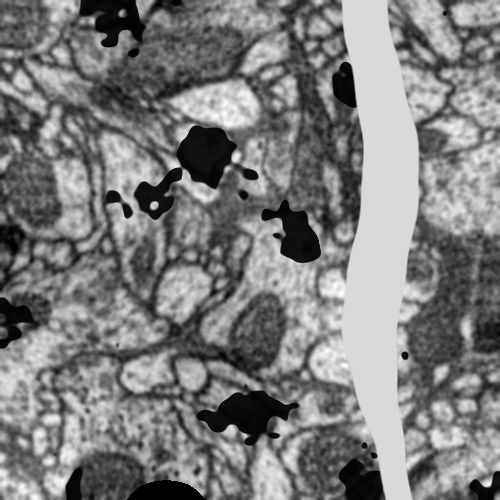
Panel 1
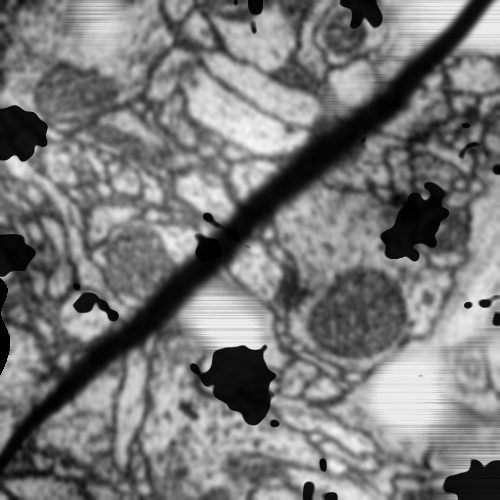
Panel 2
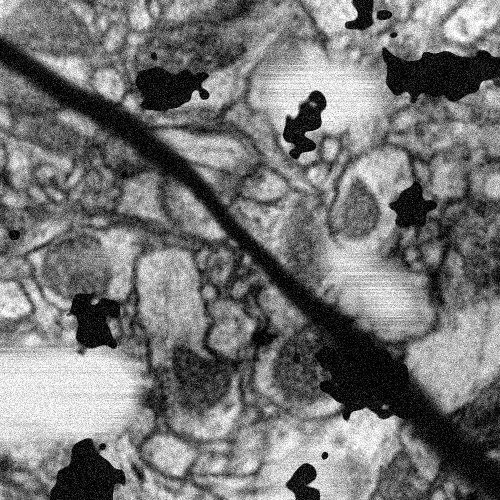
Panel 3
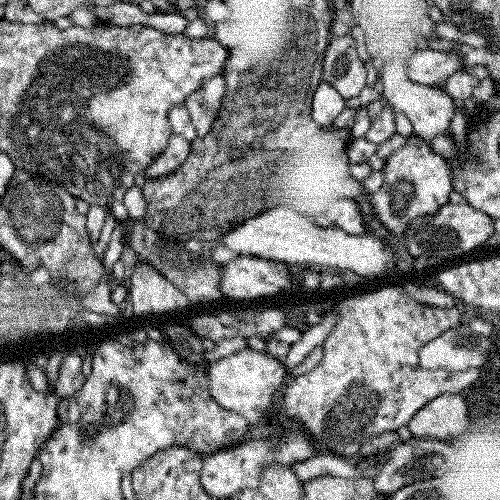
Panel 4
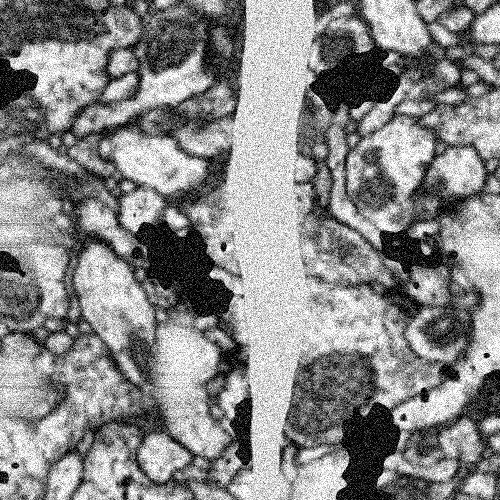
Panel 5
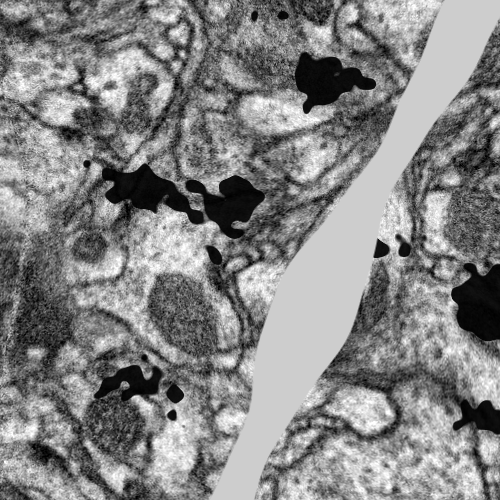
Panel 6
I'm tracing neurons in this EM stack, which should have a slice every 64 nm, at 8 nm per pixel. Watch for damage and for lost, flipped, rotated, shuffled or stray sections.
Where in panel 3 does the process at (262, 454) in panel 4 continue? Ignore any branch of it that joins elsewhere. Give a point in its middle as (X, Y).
(169, 457)

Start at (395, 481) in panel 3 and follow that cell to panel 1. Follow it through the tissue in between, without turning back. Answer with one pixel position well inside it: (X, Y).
(328, 463)

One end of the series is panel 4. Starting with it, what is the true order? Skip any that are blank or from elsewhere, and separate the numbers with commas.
4, 1, 6, 5, 2, 3

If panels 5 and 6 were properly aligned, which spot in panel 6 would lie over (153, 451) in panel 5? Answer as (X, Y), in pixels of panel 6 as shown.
(376, 407)

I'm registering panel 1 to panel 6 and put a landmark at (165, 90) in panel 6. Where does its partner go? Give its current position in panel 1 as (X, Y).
(322, 86)

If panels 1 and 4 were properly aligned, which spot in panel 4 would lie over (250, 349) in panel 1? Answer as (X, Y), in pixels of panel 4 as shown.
(342, 432)

